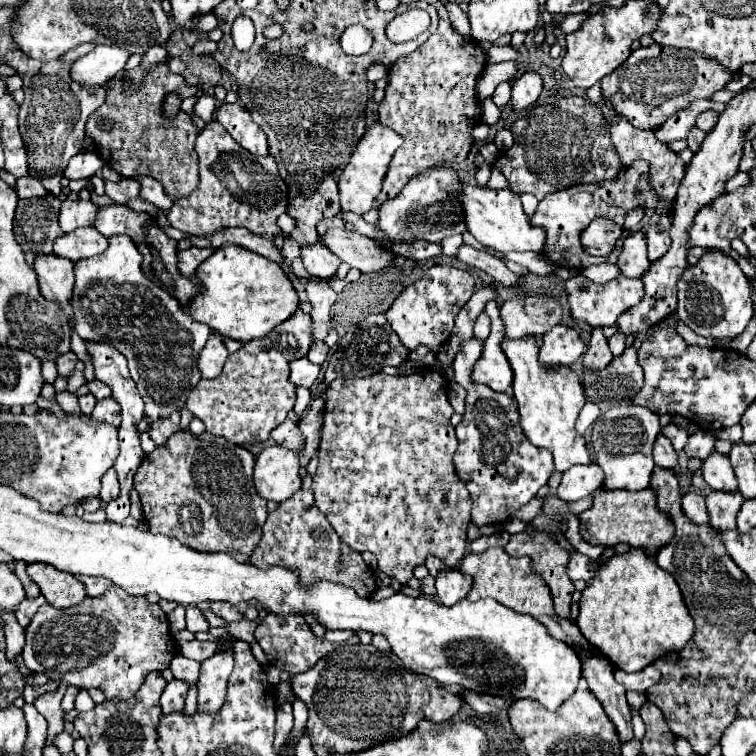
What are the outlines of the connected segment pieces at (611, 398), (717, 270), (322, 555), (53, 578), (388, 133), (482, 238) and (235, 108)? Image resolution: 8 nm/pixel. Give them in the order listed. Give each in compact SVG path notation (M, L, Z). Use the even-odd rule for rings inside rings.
M625 349L621 357L613 359L601 371L583 369L583 387L587 399L593 403L609 401L609 407L631 403L633 395L643 387L643 369L637 363L635 349Z
M711 251L703 255L697 265L687 267L679 279L679 309L677 319L691 327L697 335L711 339L733 339L743 333L753 317L753 301L749 279L723 251Z
M305 489L279 503L279 509L267 517L261 543L249 561L251 565L263 569L275 565L291 567L291 571L299 571L303 583L319 583L319 579L327 579L333 583L343 583L345 587L353 587L355 593L363 597L371 597L377 591L375 573L363 561L361 553L351 551L351 547L347 547L339 535L335 535L335 529L327 517L323 517L315 507L313 493Z
M31 563L27 565L27 575L39 585L41 595L55 609L67 609L79 605L85 599L83 583L79 583L73 575L55 571L55 567L47 567L45 563Z
M373 123L371 127L367 127L361 143L357 145L355 153L351 155L349 159L349 165L343 169L341 173L341 179L339 179L339 195L341 195L341 211L347 211L347 213L357 213L357 215L365 215L379 191L381 191L381 183L387 175L387 169L389 169L389 163L391 163L391 157L395 153L395 149L403 143L403 139L389 127L381 125L381 123Z
M463 183L463 189L459 193L453 193L453 199L457 199L461 203L467 229L479 243L493 247L501 253L507 253L507 251L543 253L545 231L541 227L531 227L529 217L525 215L517 193L513 193L509 189L495 191L489 187L473 187L473 185Z
M223 103L221 107L215 109L215 121L221 123L225 127L225 131L243 147L247 149L251 155L259 155L259 157L267 157L269 149L267 149L267 135L261 131L261 127L251 119L249 111L235 103Z

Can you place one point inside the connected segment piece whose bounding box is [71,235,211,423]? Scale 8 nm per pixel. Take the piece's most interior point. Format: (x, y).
(113, 302)

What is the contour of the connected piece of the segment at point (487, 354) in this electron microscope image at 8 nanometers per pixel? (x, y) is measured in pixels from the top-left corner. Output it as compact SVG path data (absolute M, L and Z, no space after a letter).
M489 301L485 313L491 317L491 333L483 343L483 353L473 367L471 379L473 383L483 383L493 391L507 391L507 387L511 387L513 383L513 371L507 363L507 357L503 355L503 349L499 349L499 343L505 335L505 327L499 317L497 301Z

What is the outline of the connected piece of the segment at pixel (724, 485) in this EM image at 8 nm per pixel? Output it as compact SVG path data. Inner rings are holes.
M711 453L703 461L703 479L713 491L727 491L727 493L737 493L737 479L735 471L729 463L729 457L721 453Z

